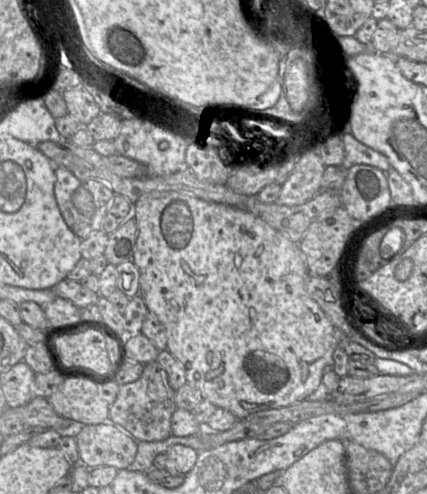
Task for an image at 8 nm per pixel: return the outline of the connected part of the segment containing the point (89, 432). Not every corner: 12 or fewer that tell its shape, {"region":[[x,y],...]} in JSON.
{"region":[[111,421],[78,426],[79,461],[127,469],[138,441]]}

